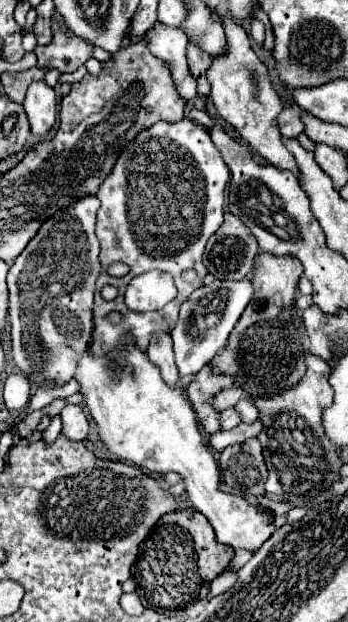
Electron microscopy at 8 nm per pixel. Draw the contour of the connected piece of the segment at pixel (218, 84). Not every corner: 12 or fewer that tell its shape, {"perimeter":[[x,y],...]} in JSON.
{"perimeter":[[240,24],[208,80],[218,116],[270,166],[292,172],[282,102]]}

